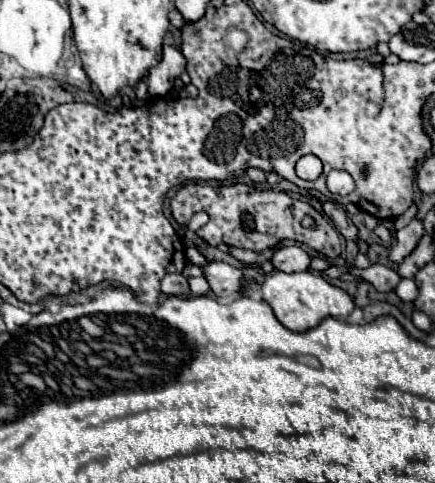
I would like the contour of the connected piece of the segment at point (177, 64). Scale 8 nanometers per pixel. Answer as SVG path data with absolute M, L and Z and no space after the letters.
M164 46L162 60L154 68L150 68L148 74L150 96L166 96L172 90L174 80L180 78L180 74L184 72L184 68L186 68L186 58L182 56L182 52L172 46Z

